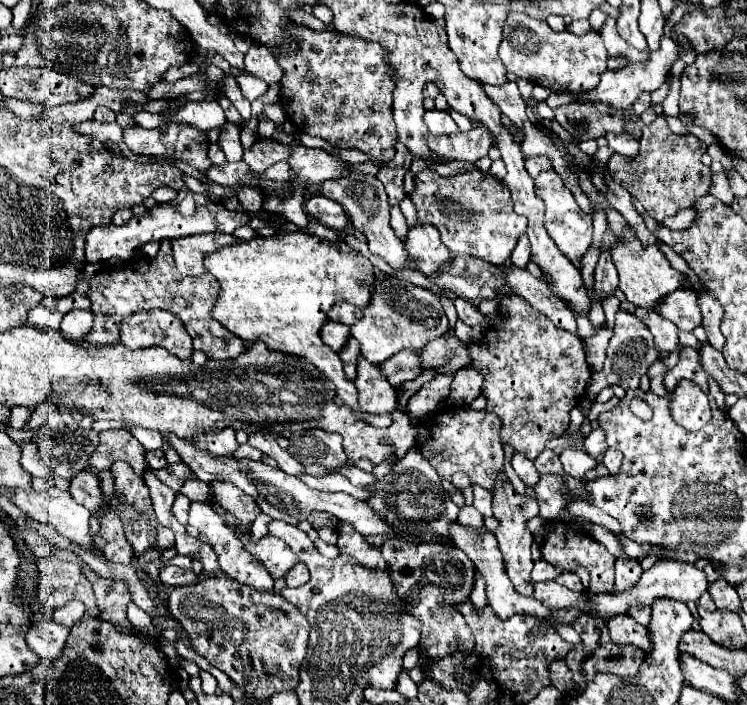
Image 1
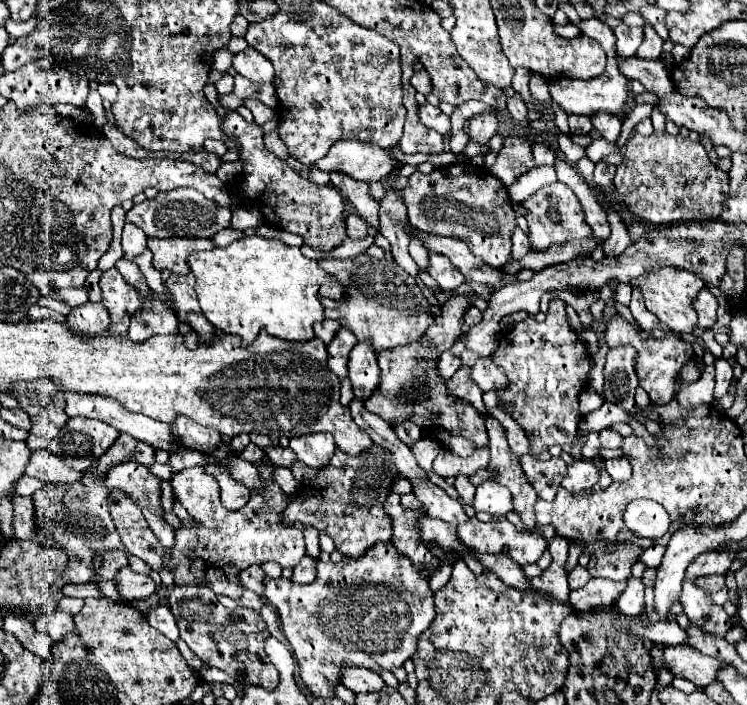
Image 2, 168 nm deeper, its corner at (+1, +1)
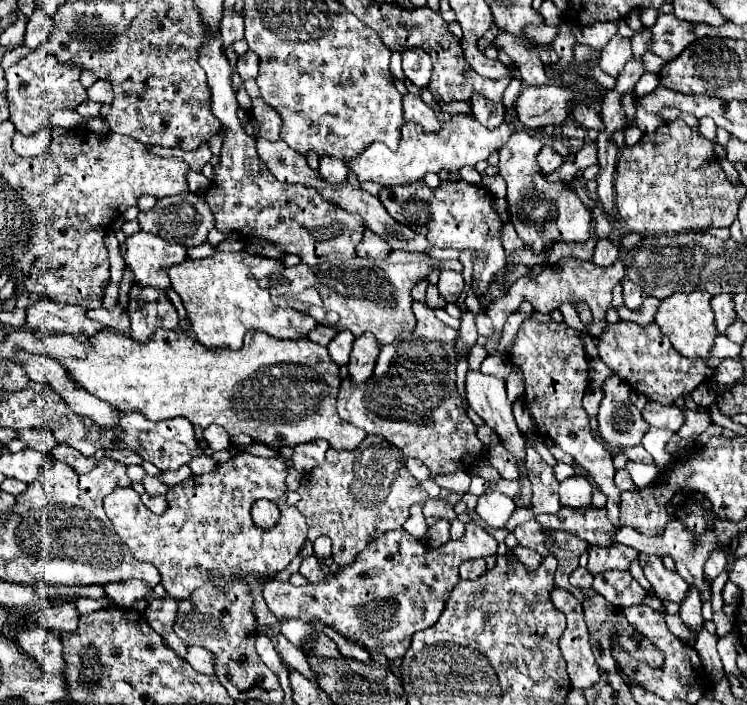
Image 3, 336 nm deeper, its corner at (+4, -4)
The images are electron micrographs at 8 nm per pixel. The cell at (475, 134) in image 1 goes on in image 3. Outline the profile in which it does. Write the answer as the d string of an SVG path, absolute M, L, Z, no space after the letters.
M474 94L470 98L470 104L472 104L472 110L474 110L478 122L484 124L486 128L496 128L506 120L506 116L504 116L506 108L502 102L492 102L492 100L484 98L482 94Z

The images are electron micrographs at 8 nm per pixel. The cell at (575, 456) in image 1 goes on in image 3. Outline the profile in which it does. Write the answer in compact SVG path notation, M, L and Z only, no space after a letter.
M572 476L560 482L560 504L568 508L588 508L592 498L592 484L584 476Z

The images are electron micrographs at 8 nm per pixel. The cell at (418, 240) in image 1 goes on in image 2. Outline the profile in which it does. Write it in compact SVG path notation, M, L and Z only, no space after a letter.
M429 251L429 269L427 269L427 273L437 281L437 285L443 291L457 289L465 281L461 271L443 253L435 253L435 251Z

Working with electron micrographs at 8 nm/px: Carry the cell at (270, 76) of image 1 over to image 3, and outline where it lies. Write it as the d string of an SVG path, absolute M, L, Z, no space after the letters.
M248 50L246 54L242 54L238 58L238 72L240 72L242 80L256 78L258 76L258 64L260 64L260 58L252 50Z

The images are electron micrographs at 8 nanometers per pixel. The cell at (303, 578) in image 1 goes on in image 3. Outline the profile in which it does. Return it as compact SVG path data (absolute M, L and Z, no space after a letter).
M308 556L308 558L304 558L304 562L302 562L302 566L300 566L300 572L308 578L308 582L322 582L324 576L326 576L324 570L320 568L316 556Z

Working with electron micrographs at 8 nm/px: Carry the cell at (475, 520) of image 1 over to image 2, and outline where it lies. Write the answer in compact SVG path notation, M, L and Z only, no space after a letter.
M459 475L459 477L455 479L455 489L457 489L457 493L459 493L459 497L463 499L465 505L471 505L471 503L473 503L475 485L471 485L471 483L467 481L467 475Z

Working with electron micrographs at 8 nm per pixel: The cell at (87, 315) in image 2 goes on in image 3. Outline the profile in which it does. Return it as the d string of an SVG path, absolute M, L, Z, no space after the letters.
M116 304L112 308L96 308L88 310L88 318L102 322L112 332L128 332L130 330L130 316L124 304Z

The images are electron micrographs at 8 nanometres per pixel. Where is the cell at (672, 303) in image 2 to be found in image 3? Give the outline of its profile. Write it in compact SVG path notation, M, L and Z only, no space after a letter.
M696 290L690 294L672 294L658 306L654 322L672 340L674 348L686 358L700 358L700 360L710 358L714 338L718 336L718 330L714 324L714 312L710 308L710 300L712 300L710 292Z

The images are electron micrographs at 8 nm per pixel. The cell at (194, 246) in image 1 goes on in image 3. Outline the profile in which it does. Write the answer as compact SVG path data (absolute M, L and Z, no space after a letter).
M148 232L126 238L120 244L120 252L126 260L126 268L134 272L134 284L152 288L170 288L166 270L186 260L186 248L160 236L148 236Z

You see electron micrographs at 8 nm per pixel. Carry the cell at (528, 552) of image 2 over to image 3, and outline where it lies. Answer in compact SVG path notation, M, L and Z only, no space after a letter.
M470 522L466 528L466 534L460 540L448 540L440 548L430 548L424 540L416 540L406 530L392 530L384 532L376 542L370 542L352 564L340 568L338 572L330 572L322 582L318 584L306 584L306 586L292 586L290 582L266 582L263 588L263 597L272 610L272 614L282 622L284 618L300 618L304 622L320 620L328 626L334 626L340 634L358 640L364 648L380 650L386 654L386 658L396 660L406 654L410 648L412 634L416 630L424 630L428 626L434 626L440 618L440 614L446 608L446 600L452 592L452 588L458 584L458 568L462 562L472 558L486 558L496 554L498 542L492 534L488 534L478 524Z

